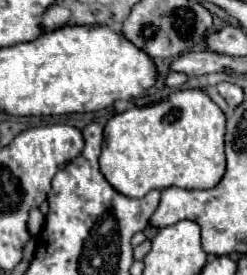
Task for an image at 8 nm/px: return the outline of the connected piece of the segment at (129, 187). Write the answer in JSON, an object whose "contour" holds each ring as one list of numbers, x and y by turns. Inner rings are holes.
{"contour":[[179,90,171,92,167,100,131,108,115,114,105,124,103,150,99,166,107,182,127,198,143,198,149,190,165,190,169,186,205,190,213,188,225,174,225,114,203,90]]}

